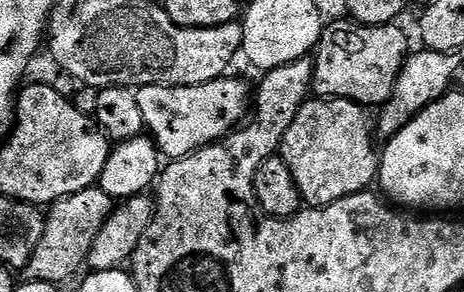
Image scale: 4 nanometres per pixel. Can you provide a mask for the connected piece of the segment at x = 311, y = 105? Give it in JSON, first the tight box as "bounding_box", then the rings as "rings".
{"bounding_box":[280,98,379,208],"rings":[[[310,98],[296,114],[292,126],[282,139],[280,155],[292,172],[292,178],[298,187],[298,193],[309,207],[323,208],[345,196],[365,192],[378,179],[379,153],[374,152],[375,133],[372,120],[366,117],[367,109],[351,100],[333,98]]]}

